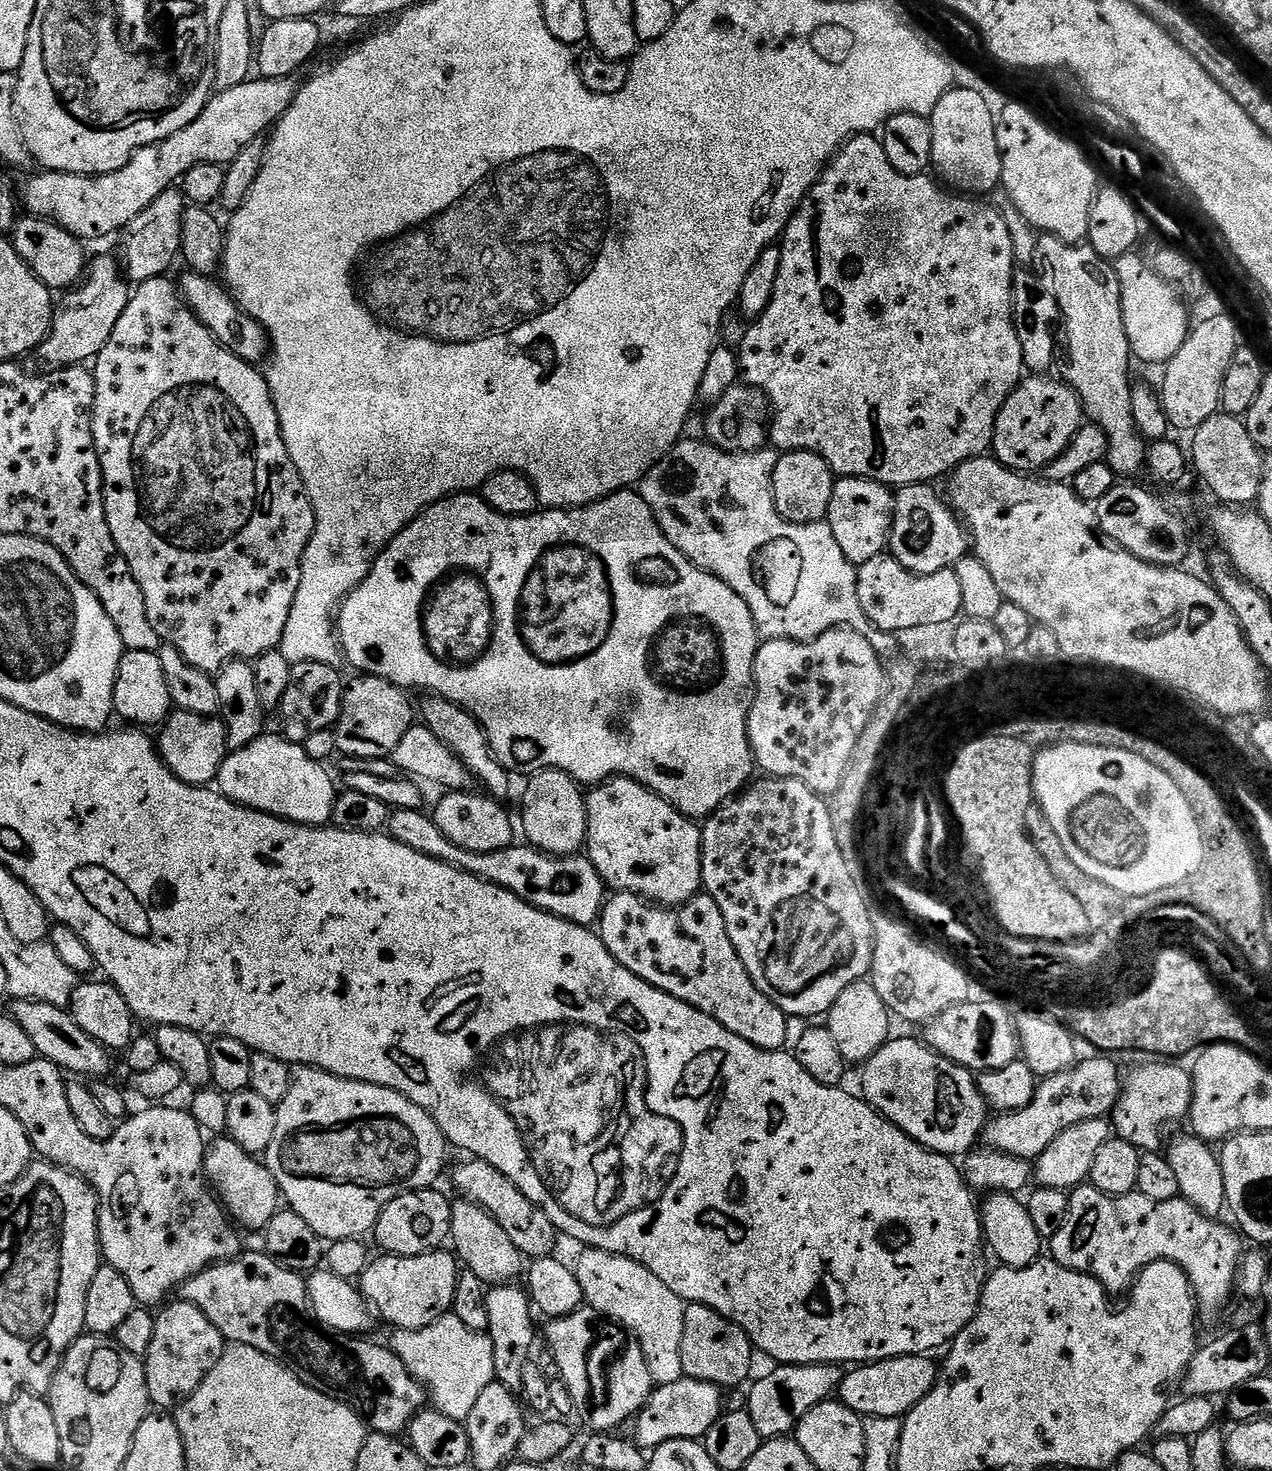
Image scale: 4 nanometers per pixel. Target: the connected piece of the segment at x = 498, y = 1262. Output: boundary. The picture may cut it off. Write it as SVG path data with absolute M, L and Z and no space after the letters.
M463 1198L457 1199L452 1205L452 1230L450 1244L458 1257L459 1263L465 1269L474 1274L485 1286L499 1286L511 1284L517 1278L516 1275L523 1273L526 1268L525 1257L521 1256L518 1246L510 1242L506 1230L494 1222L494 1218L482 1206Z

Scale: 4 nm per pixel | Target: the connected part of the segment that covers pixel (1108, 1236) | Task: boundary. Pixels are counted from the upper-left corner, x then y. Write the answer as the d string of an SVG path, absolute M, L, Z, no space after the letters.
M1081 1186L1069 1195L1068 1201L1070 1210L1066 1214L1066 1222L1062 1222L1062 1230L1058 1230L1058 1234L1054 1234L1050 1241L1051 1259L1057 1260L1063 1268L1087 1272L1109 1294L1124 1294L1136 1283L1137 1276L1146 1266L1159 1260L1169 1260L1188 1275L1201 1317L1218 1315L1231 1302L1232 1292L1234 1296L1238 1288L1238 1273L1242 1259L1242 1236L1235 1227L1227 1228L1226 1225L1219 1224L1219 1219L1204 1216L1196 1211L1189 1200L1183 1198L1154 1202L1139 1194L1107 1196L1094 1187Z

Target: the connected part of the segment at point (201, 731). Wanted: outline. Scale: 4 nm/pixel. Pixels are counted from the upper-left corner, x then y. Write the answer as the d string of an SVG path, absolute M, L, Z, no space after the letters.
M173 711L159 729L158 751L164 765L182 782L208 786L215 781L222 762L229 754L228 735L224 721L216 716L199 716L189 712Z

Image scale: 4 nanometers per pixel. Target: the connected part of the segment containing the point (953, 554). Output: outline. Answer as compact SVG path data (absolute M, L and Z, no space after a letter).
M931 483L905 484L895 493L892 510L892 532L888 535L890 555L908 571L916 575L936 574L953 567L963 556L969 555L970 536L959 516L950 507L947 499L935 492Z

